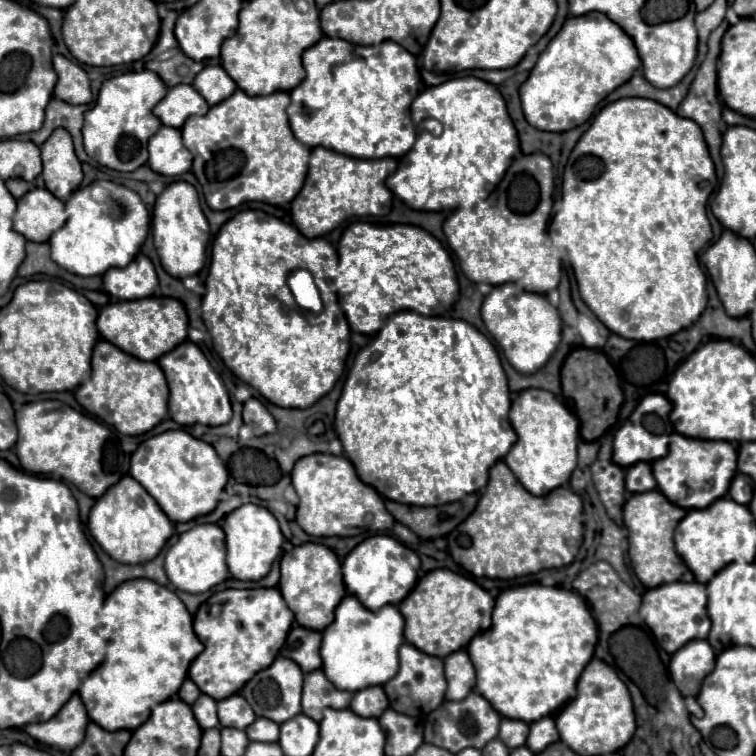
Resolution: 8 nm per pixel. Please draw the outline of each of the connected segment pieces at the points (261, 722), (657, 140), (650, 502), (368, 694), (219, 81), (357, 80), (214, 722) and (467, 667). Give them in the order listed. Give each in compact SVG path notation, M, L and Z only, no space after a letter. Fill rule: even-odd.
M257 718L251 726L247 726L249 740L255 742L277 742L279 740L279 724L271 722L269 718Z
M621 98L605 108L593 118L593 124L589 130L579 138L575 144L567 166L563 174L563 186L561 186L561 206L553 216L553 228L565 238L565 248L569 252L569 260L579 284L579 292L583 302L591 308L591 312L615 334L623 338L633 338L633 340L659 340L667 338L683 328L689 328L699 314L707 306L707 292L705 292L705 274L701 270L699 263L699 250L713 238L711 224L707 220L708 202L715 186L715 168L709 158L709 150L703 138L703 132L695 122L689 118L681 118L667 106L649 100L649 98Z
M649 490L643 494L633 494L623 506L623 525L627 526L629 538L629 560L631 566L645 588L655 588L667 582L693 582L695 576L685 566L685 562L675 552L673 530L677 522L685 516L685 510L669 502L659 490Z
M369 686L369 688L363 688L353 694L351 710L359 716L379 718L379 714L383 714L383 710L387 710L387 708L389 708L389 700L381 686Z
M205 66L193 82L195 90L213 106L219 104L223 98L231 96L237 88L233 78L223 70L223 66Z
M323 36L303 52L303 66L307 76L291 90L291 106L287 108L291 130L299 142L309 148L323 146L353 158L401 158L411 150L417 132L415 124L411 124L409 108L419 92L419 72L415 56L409 50L391 40L381 46L357 46L341 38Z
M201 694L197 698L197 702L191 706L193 714L195 714L195 718L203 730L219 726L219 716L215 714L215 706L217 706L217 702L207 694Z
M457 650L445 658L445 678L447 678L447 700L463 700L475 686L475 668L465 650Z

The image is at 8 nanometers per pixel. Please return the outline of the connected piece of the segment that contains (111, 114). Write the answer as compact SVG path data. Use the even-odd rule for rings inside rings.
M151 70L125 72L103 82L95 106L85 114L85 152L101 166L117 172L133 172L143 166L147 162L147 142L161 126L159 118L153 114L153 108L163 94L167 94L167 86L163 86L163 80Z

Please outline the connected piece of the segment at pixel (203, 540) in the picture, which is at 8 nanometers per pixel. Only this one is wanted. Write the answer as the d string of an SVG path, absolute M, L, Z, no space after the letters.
M197 524L191 530L183 532L179 540L167 550L165 572L177 590L191 592L191 594L207 592L215 584L223 582L229 576L229 570L225 564L223 530L219 530L217 524Z

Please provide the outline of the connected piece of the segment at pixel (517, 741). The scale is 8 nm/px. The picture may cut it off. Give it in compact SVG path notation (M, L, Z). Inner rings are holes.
M503 718L501 728L499 728L499 740L505 742L507 748L519 748L527 740L527 730L529 730L527 722Z

